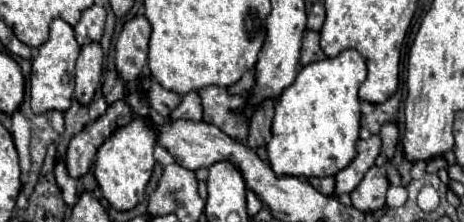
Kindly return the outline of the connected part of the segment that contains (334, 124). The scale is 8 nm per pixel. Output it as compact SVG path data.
M355 49L305 65L299 71L297 79L275 103L273 139L267 145L267 153L277 177L329 177L337 175L355 159L361 121L357 91L365 77L365 61Z

